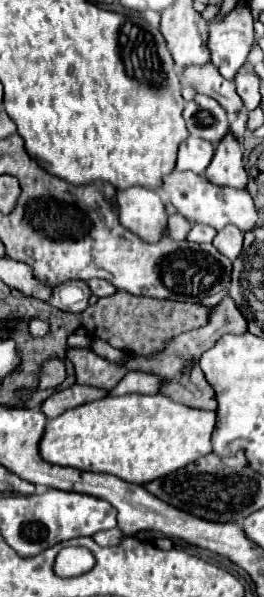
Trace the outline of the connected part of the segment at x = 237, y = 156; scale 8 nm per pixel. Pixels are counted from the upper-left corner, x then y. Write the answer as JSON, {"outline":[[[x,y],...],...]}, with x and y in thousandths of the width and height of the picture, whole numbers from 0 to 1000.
{"outline":[[[860,221],[814,248],[807,268],[784,278],[777,295],[822,312],[936,312],[936,288],[920,281],[920,248],[875,221]]]}

